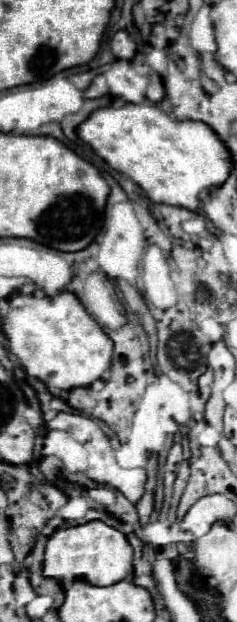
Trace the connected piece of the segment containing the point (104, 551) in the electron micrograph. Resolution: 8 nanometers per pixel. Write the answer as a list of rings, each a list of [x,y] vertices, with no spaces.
[[[91,520],[87,524],[69,526],[49,536],[45,548],[43,574],[57,578],[61,582],[71,582],[77,578],[87,580],[95,586],[111,586],[119,580],[125,580],[133,570],[133,548],[127,536],[101,520]]]

